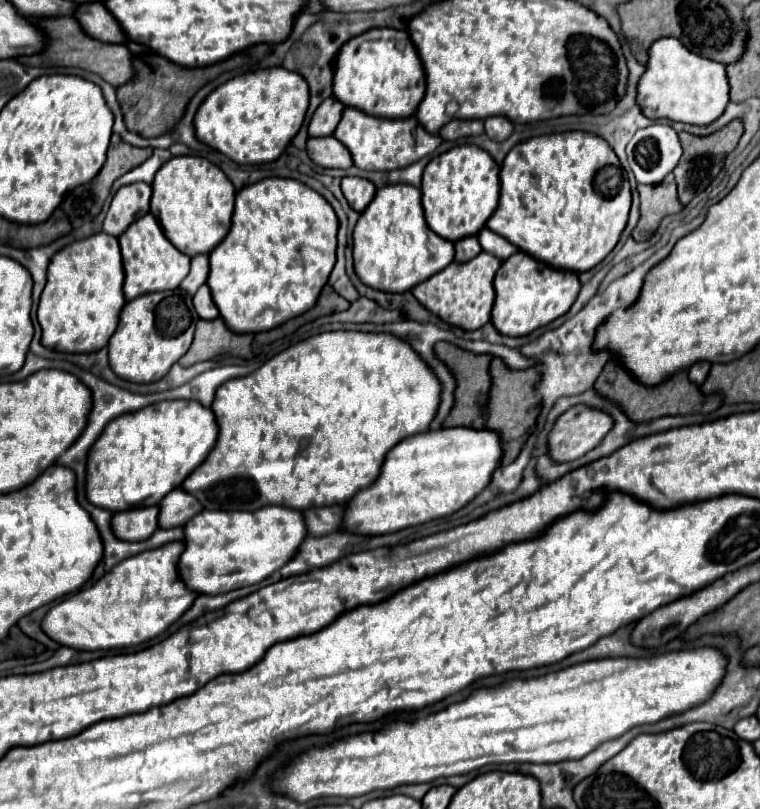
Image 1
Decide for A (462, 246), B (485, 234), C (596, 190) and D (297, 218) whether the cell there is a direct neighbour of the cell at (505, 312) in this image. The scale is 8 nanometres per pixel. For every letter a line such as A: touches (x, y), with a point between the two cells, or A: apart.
A: apart
B: touches (510, 255)
C: touches (547, 262)
D: apart

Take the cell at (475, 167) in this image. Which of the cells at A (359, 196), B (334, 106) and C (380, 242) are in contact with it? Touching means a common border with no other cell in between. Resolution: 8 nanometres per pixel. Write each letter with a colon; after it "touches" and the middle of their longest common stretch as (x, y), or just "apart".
A: apart
B: apart
C: touches (428, 224)

